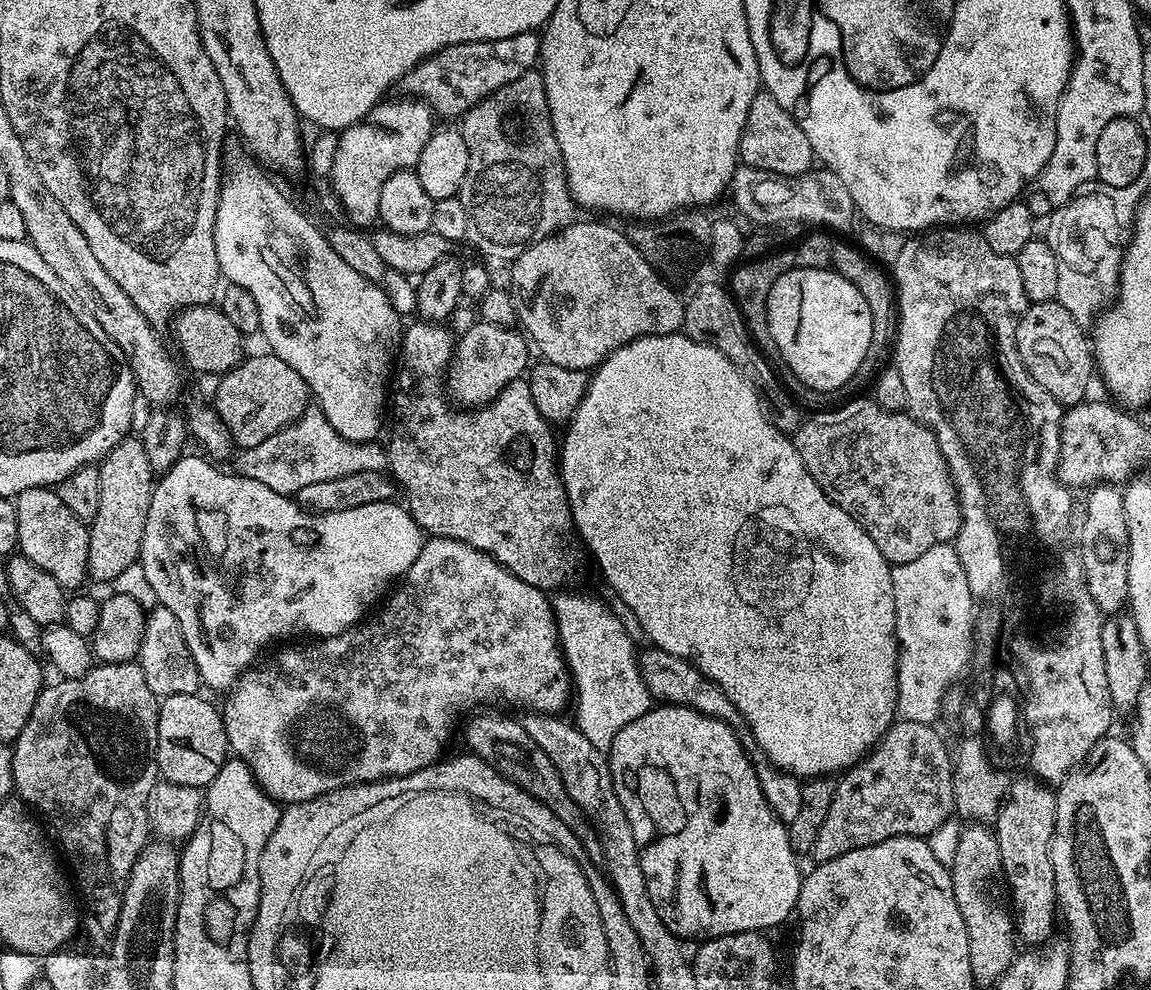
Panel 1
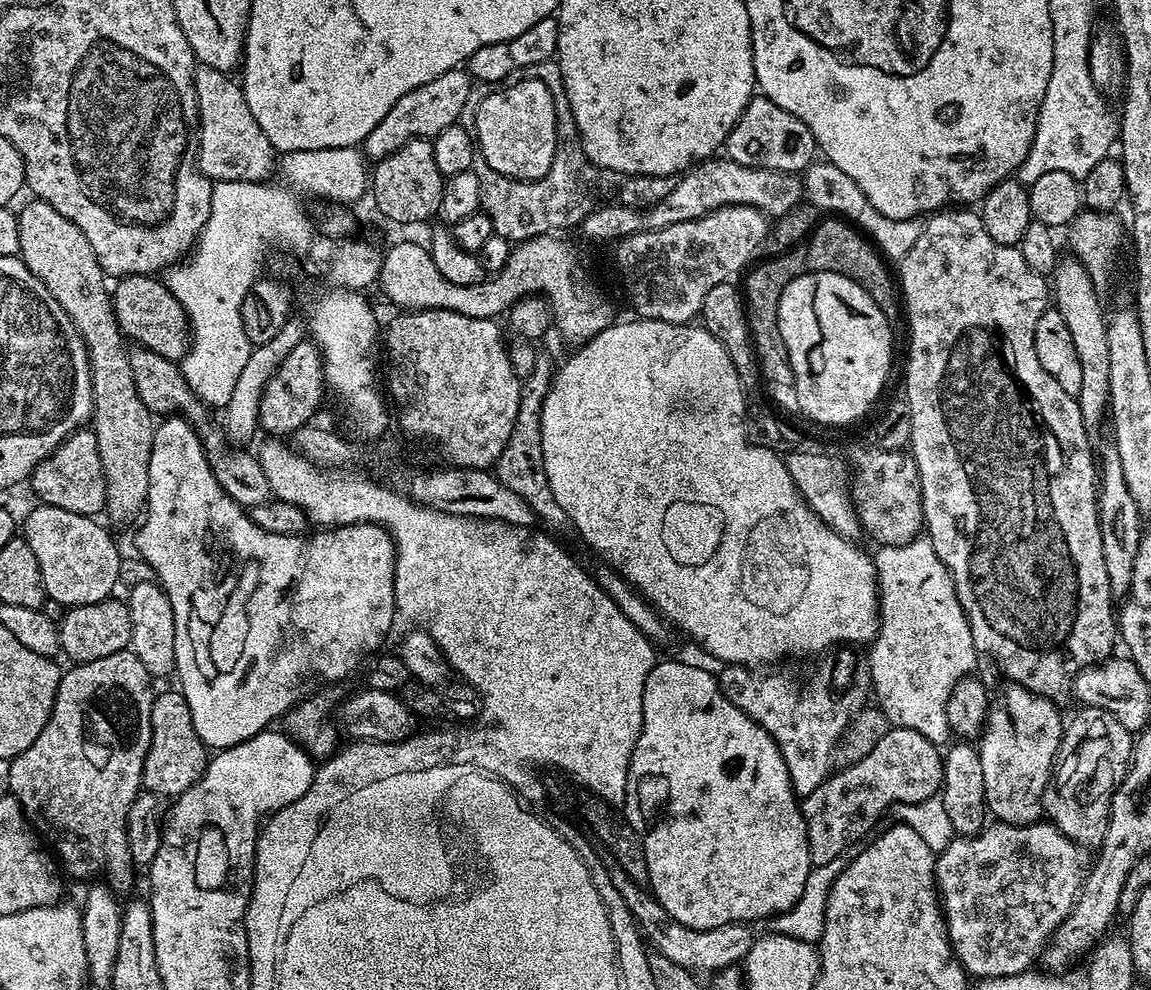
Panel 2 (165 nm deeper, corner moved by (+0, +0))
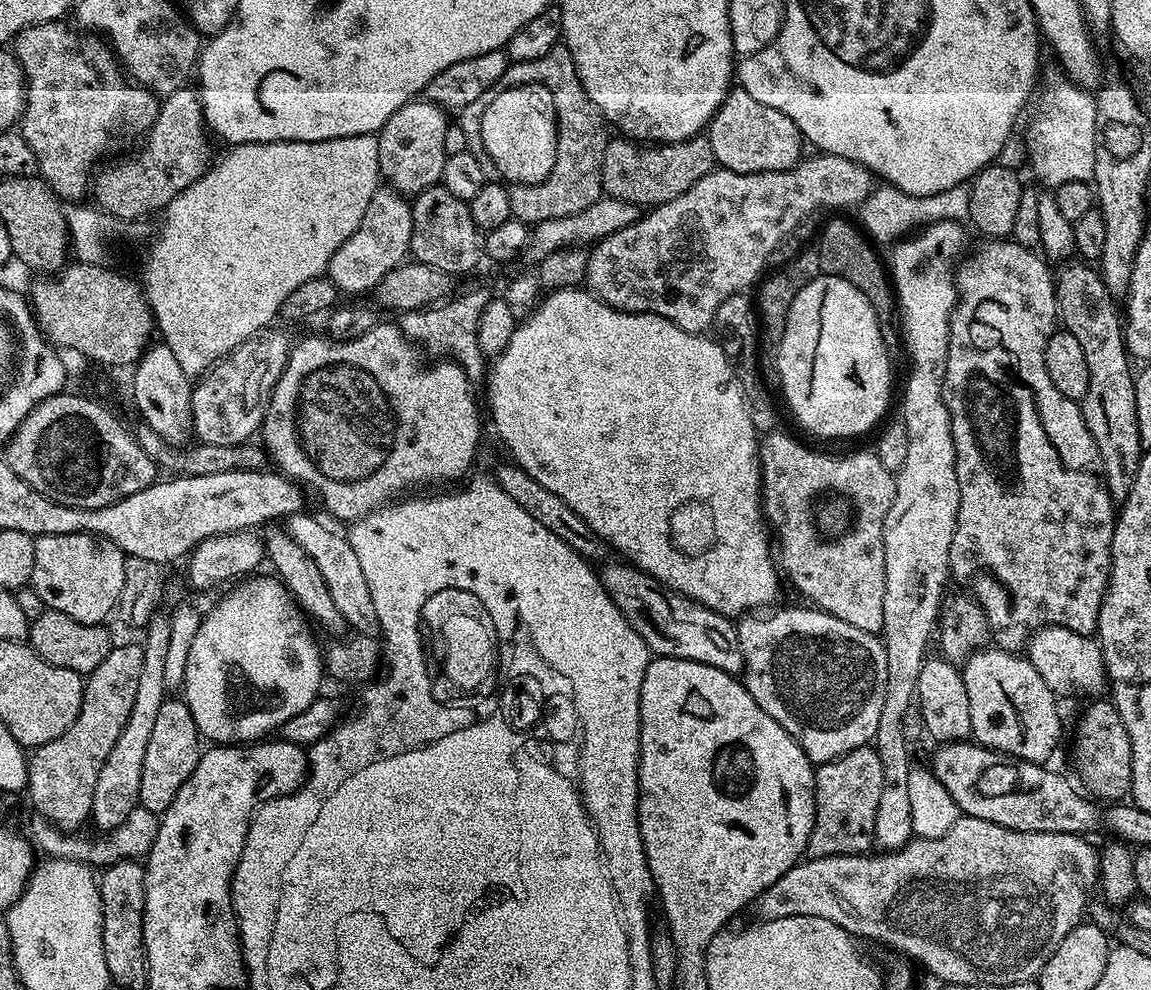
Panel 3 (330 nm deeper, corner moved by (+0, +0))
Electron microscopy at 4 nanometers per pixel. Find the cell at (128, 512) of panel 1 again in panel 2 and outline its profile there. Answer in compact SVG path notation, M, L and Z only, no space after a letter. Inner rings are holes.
M32 198L29 201L24 209L19 209L16 217L18 242L20 243L19 257L50 290L50 294L54 294L54 298L66 310L66 314L72 319L84 340L88 351L88 361L92 364L92 419L90 424L98 438L98 454L102 458L102 470L106 482L104 512L114 523L128 524L136 515L137 519L145 511L148 502L154 416L139 397L138 387L134 382L134 373L130 366L130 348L126 343L124 333L120 330L120 323L116 320L114 296L86 234L82 234L82 230L78 230L78 226L70 222L70 218L62 218L62 214L58 214L58 210L54 210L54 206L50 206L45 200Z

